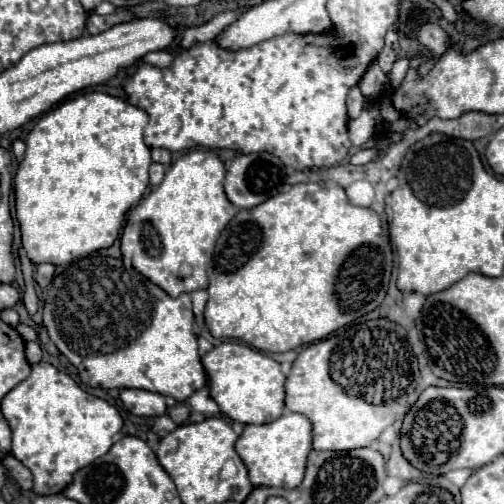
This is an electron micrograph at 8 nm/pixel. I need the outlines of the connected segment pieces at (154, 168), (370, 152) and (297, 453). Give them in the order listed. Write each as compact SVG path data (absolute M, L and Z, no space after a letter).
M154 162L150 166L150 186L158 186L164 180L164 172L166 172L166 166Z
M366 148L366 150L358 150L352 158L350 158L350 162L352 164L368 164L372 158L376 158L378 156L378 148Z
M284 412L278 420L270 424L248 424L236 442L236 452L248 468L248 478L252 486L272 486L272 488L296 488L304 478L306 456L312 450L312 424L306 416Z

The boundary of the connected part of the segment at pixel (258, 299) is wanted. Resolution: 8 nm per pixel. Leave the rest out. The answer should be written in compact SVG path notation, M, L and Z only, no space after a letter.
M324 182L296 184L256 208L238 210L216 242L212 272L208 272L210 300L204 318L214 338L238 338L262 352L288 352L322 340L380 306L390 282L392 250L382 240L380 216L372 208L360 208L372 204L374 188L356 182L346 192L338 184L330 188Z

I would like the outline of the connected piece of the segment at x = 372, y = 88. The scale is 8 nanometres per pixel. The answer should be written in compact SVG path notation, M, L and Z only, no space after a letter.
M370 62L368 70L364 72L364 76L360 78L358 86L362 90L364 96L372 96L372 98L378 98L382 92L384 92L384 80L386 80L386 74L380 70L378 62Z

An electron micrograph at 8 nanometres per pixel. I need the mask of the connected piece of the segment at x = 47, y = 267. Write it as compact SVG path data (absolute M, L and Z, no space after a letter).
M38 264L36 268L36 282L46 288L54 278L54 266L52 264Z

